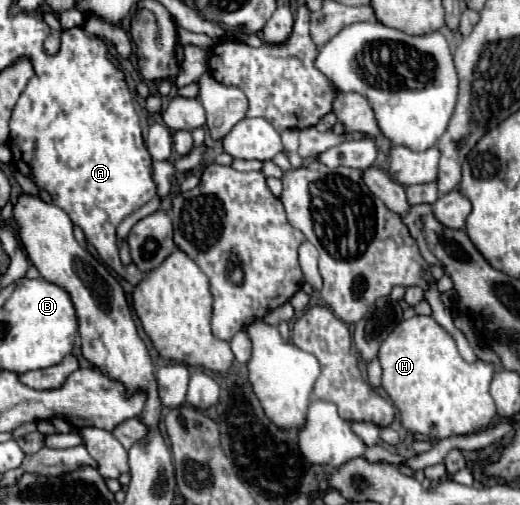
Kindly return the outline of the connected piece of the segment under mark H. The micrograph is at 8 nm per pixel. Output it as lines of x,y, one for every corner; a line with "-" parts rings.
413,316
397,324
397,328
389,334
389,338
379,348
379,362
383,368
383,388
397,406
401,414
401,424
417,434
433,436
437,440
461,434
473,434
491,424
495,420
495,402
489,394
489,384
495,374
495,364
491,362
467,362
457,350
451,334
435,322
433,316

